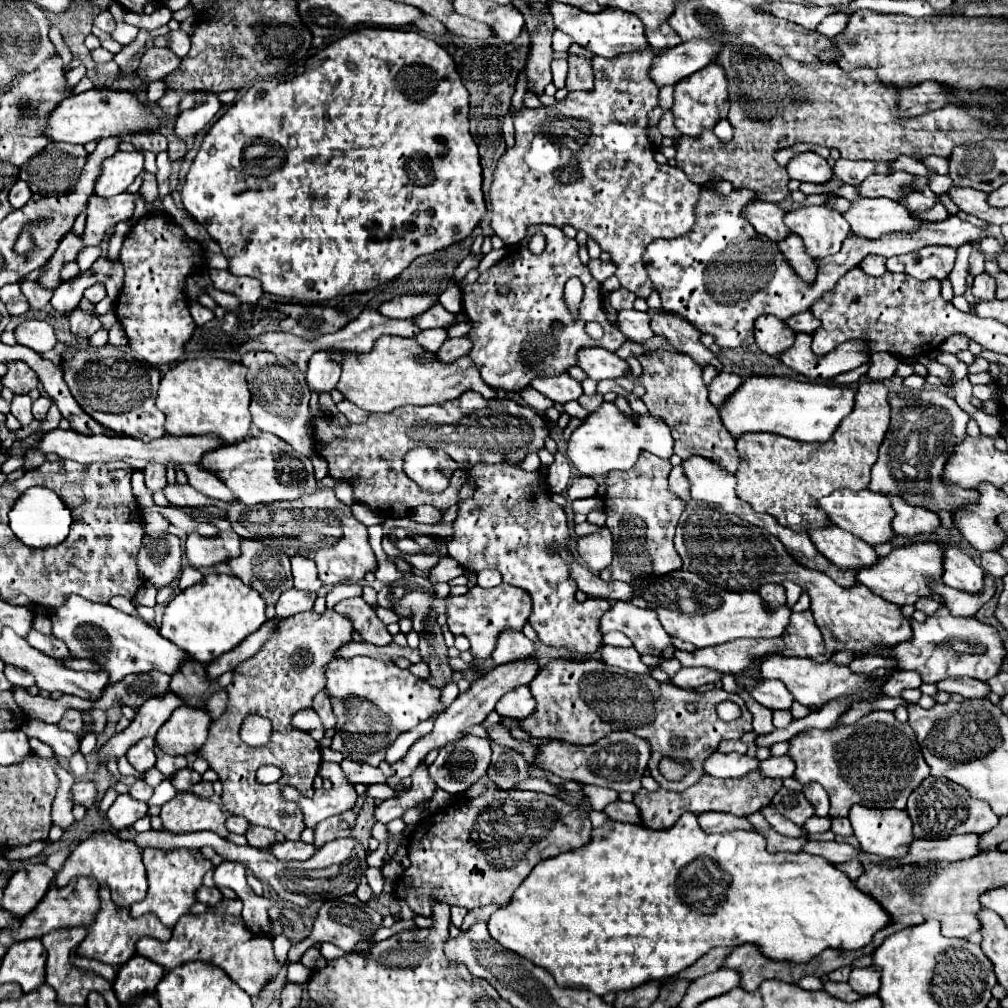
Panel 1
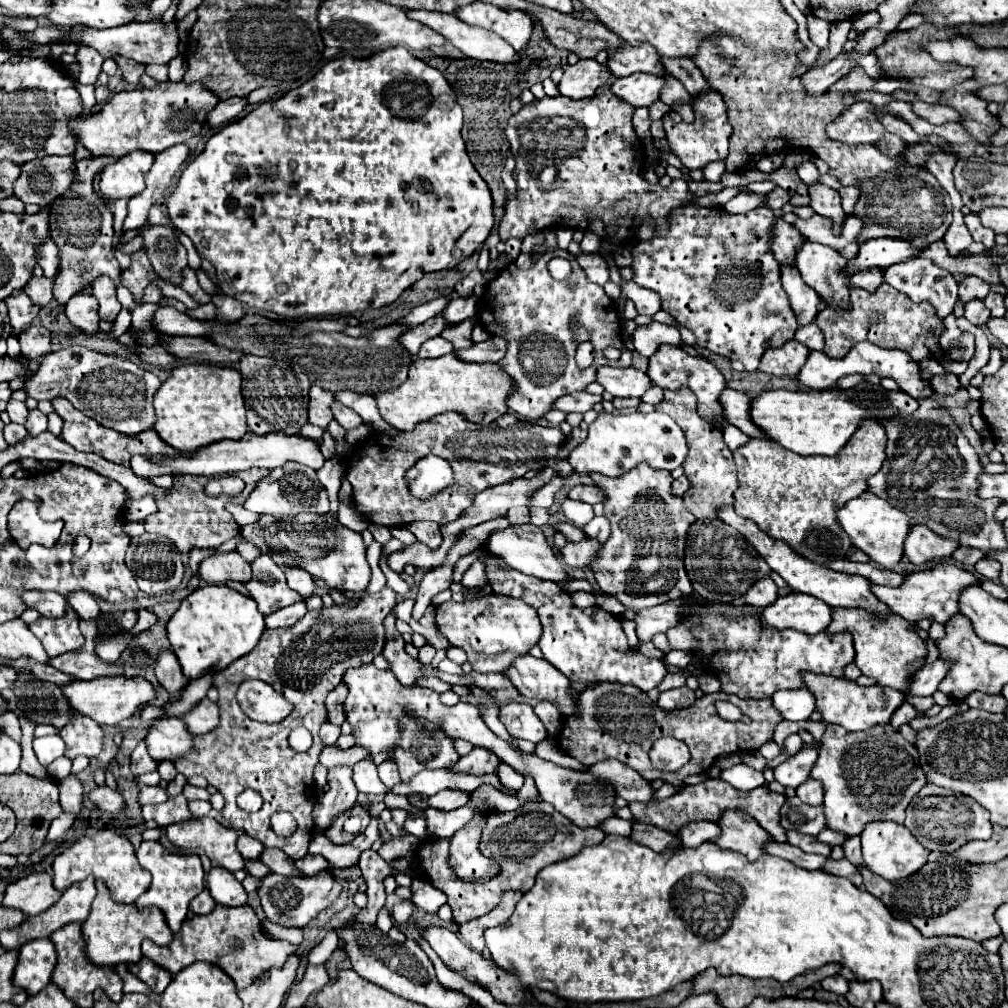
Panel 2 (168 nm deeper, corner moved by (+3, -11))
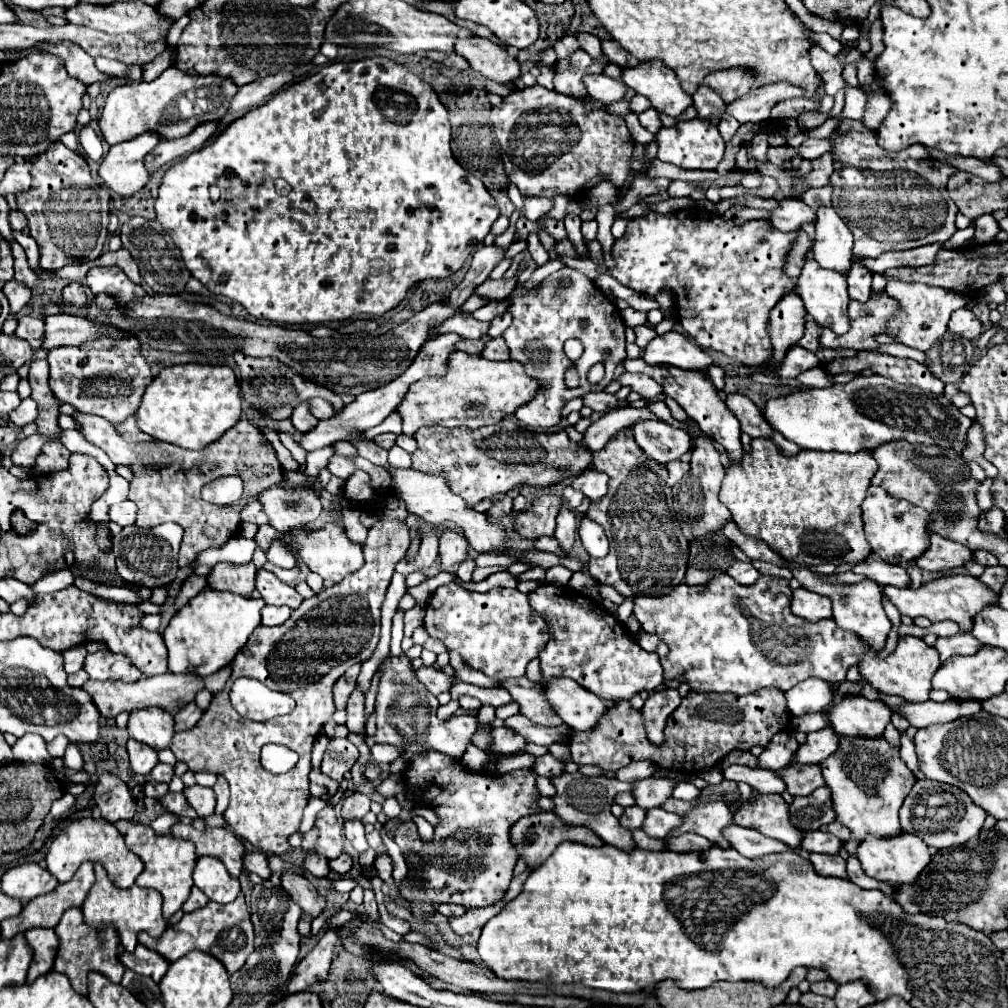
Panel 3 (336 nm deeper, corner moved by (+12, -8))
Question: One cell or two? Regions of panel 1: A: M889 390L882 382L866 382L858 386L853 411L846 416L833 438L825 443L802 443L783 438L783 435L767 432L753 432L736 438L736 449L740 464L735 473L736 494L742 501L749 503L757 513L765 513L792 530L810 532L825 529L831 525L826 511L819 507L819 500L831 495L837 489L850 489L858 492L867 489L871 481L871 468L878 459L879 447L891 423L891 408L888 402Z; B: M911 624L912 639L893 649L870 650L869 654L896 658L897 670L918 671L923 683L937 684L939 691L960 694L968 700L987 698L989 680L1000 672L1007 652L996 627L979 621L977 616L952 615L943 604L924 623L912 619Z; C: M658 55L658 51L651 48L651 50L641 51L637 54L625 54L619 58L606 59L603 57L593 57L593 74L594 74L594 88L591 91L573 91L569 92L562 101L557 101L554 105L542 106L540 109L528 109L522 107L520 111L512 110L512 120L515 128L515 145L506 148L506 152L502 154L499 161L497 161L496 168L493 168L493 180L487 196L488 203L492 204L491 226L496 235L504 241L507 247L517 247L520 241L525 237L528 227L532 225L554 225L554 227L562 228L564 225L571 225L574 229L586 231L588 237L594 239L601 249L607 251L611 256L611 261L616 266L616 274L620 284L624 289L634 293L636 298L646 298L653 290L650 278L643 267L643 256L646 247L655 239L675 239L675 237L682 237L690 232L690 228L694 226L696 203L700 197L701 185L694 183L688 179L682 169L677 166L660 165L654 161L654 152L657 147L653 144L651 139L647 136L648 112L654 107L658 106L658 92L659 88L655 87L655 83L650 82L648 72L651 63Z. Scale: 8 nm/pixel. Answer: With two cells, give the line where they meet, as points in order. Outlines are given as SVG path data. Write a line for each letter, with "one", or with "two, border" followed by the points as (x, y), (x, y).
A: one
B: two, border (988, 682), (973, 677), (948, 677), (942, 679), (937, 684)
C: one

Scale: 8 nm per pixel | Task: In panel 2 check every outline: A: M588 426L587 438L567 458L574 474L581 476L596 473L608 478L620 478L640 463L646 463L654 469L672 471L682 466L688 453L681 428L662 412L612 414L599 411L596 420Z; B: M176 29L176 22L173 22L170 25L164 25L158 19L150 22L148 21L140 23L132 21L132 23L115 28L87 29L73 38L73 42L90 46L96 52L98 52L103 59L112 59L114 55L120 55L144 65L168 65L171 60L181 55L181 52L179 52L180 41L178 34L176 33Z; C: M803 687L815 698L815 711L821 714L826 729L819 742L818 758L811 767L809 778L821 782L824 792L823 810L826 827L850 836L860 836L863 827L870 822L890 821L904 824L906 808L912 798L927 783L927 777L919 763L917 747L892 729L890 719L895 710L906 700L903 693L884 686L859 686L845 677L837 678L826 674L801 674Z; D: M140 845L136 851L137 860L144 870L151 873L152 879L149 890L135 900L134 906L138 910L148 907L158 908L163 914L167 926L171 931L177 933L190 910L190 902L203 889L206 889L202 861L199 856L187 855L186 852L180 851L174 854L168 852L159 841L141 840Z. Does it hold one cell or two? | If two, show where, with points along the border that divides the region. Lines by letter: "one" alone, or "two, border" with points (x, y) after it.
A: one
B: one
C: two, border (889, 723), (875, 724), (863, 730), (845, 729), (838, 724), (831, 723), (826, 725)
D: one

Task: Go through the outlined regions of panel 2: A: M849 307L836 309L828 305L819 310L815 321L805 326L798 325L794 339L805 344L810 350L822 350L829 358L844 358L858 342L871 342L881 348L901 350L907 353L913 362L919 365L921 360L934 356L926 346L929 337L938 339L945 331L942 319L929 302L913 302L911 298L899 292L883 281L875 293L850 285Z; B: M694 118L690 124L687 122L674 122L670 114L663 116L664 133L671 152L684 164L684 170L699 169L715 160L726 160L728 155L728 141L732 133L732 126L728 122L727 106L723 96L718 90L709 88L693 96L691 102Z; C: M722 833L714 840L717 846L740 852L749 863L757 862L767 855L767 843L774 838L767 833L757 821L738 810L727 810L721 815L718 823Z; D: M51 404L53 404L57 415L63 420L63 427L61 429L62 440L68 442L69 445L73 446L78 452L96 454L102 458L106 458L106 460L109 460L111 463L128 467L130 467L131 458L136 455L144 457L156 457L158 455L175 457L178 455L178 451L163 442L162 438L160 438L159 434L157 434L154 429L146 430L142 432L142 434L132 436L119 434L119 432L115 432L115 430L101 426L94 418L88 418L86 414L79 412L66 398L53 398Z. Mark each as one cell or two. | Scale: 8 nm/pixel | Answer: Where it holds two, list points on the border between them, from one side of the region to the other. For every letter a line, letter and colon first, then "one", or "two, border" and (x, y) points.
A: two, border (814, 321), (823, 334), (822, 349)
B: one
C: one
D: one

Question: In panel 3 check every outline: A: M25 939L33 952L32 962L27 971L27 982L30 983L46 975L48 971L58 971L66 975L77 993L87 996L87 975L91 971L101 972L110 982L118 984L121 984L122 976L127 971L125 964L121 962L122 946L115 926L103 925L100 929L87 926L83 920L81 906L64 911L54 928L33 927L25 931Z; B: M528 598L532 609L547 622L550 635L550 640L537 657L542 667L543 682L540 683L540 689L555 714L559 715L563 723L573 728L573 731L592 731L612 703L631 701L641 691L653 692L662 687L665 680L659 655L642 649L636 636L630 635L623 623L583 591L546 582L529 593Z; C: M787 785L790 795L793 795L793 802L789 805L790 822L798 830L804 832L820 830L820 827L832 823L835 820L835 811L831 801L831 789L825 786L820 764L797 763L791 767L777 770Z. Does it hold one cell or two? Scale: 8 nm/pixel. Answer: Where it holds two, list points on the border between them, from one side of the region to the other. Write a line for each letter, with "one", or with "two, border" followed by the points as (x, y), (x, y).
A: two, border (53, 928), (59, 941), (53, 969)
B: two, border (543, 681), (552, 677), (572, 678), (611, 703)
C: two, border (824, 786), (815, 788), (806, 796), (797, 795), (794, 797)

